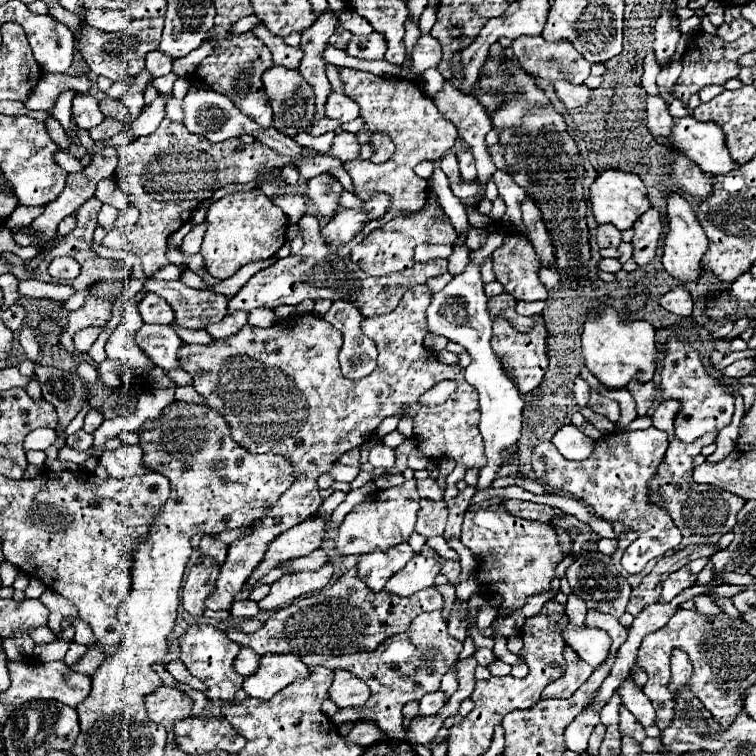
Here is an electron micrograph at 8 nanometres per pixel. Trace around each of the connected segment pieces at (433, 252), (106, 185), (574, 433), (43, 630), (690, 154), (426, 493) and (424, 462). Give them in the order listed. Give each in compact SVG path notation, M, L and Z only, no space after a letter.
M420 244L414 252L418 262L434 260L434 258L448 258L452 254L452 246L436 246L436 244Z
M108 178L108 180L102 180L100 184L98 184L98 188L96 188L96 194L94 194L100 202L104 202L104 204L110 204L110 206L114 206L116 210L126 210L128 206L130 206L130 200L128 200L128 196L118 188L118 184L116 184L116 180L114 178Z
M568 424L568 426L562 426L554 438L552 438L552 444L558 448L558 452L568 458L568 460L586 460L592 450L594 450L594 440L584 436L576 426Z
M48 626L34 628L34 630L30 632L30 636L32 636L32 640L34 640L34 642L52 642L52 640L56 638L56 634L54 634Z
M692 116L674 118L670 138L654 136L654 142L672 146L676 152L698 164L702 172L714 176L728 174L730 170L740 168L732 162L722 138L722 128L714 122L696 122Z
M432 478L418 482L418 494L422 498L432 498L432 500L442 500L444 498L444 490Z
M415 447L408 456L408 467L413 470L424 470L429 464L429 459Z

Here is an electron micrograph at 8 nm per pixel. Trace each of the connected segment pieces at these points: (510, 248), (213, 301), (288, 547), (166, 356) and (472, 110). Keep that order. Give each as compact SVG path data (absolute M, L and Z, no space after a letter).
M490 222L488 228L502 228L506 230L506 242L504 246L500 246L498 250L494 250L492 258L494 258L494 274L496 274L496 280L504 286L504 290L508 294L512 294L516 300L524 300L524 302L536 302L536 300L546 300L548 298L548 290L546 286L540 282L538 278L538 256L532 248L532 244L528 242L526 236L522 234L516 234L512 230L508 230L502 222Z
M144 280L144 288L148 292L156 292L162 296L174 310L176 322L184 328L200 330L212 322L218 322L226 316L228 296L210 294L208 290L194 290L184 286L180 280L164 282L164 280Z
M318 516L308 518L306 522L302 522L302 526L290 528L286 534L280 534L270 544L264 562L254 570L254 574L248 578L246 586L254 586L264 574L268 574L280 562L314 552L316 548L320 548L324 536L326 536L326 520L318 518Z
M144 324L136 334L134 342L140 346L140 350L150 358L154 366L160 366L164 370L178 368L176 352L182 344L178 334L172 326L156 326L156 324Z
M446 82L438 92L438 110L446 118L450 118L460 136L470 144L474 160L478 164L478 182L482 184L482 188L486 188L488 180L496 172L496 166L488 166L490 156L486 154L484 136L492 130L492 122L484 106L480 106L480 102L472 94L462 94L450 82Z

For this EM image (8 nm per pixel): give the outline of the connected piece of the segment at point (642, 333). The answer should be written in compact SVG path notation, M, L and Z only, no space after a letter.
M598 308L598 318L590 320L584 324L584 334L582 334L582 352L584 352L584 360L586 360L586 368L600 380L602 386L606 386L608 390L618 390L628 386L630 380L638 380L640 384L650 382L654 378L656 372L656 344L654 344L654 326L644 322L644 320L634 320L634 322L626 322L622 320L622 316L610 308Z

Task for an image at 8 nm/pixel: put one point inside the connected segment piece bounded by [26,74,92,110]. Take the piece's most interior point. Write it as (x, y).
(46, 93)

